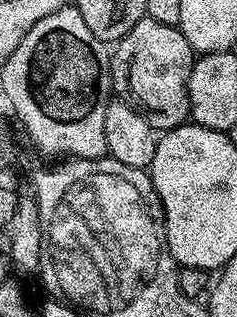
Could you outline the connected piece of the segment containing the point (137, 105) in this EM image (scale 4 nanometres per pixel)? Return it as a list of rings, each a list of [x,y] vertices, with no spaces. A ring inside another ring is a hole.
[[[147,17],[139,19],[134,29],[130,29],[130,33],[126,33],[126,37],[122,37],[115,44],[111,57],[112,89],[119,102],[130,105],[130,109],[146,117],[146,121],[150,121],[153,129],[161,133],[173,131],[175,127],[189,122],[188,82],[190,81],[190,69],[194,62],[194,50],[179,27],[162,25],[162,21],[154,21]]]

